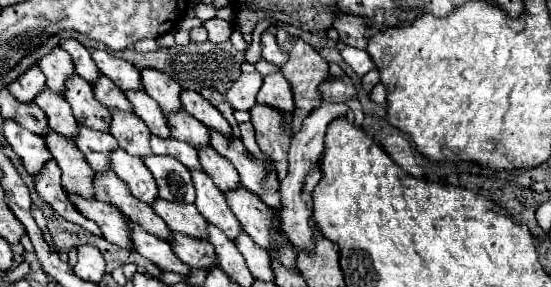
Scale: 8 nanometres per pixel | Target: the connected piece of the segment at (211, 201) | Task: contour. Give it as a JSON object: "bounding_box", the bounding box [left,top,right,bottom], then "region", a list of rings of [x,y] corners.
{"bounding_box":[191,170,241,240],"region":[[[191,170],[191,176],[197,190],[197,200],[195,200],[197,210],[203,214],[207,222],[215,224],[219,230],[227,232],[231,240],[235,240],[235,236],[241,230],[241,224],[231,212],[231,208],[227,208],[223,192],[215,186],[211,176],[207,176],[203,170]]]}

